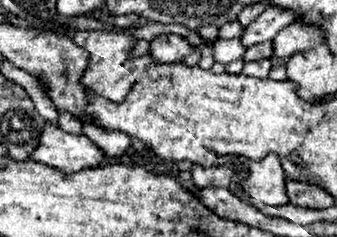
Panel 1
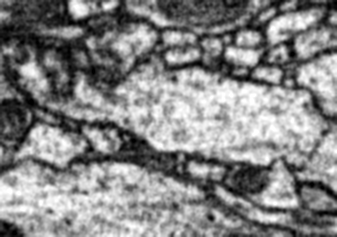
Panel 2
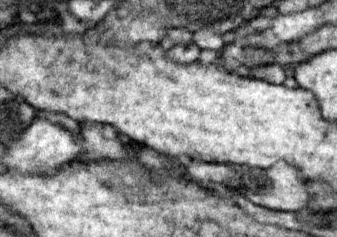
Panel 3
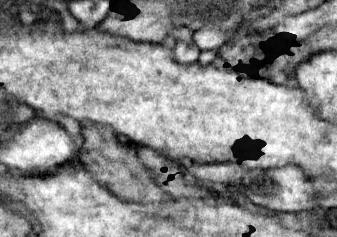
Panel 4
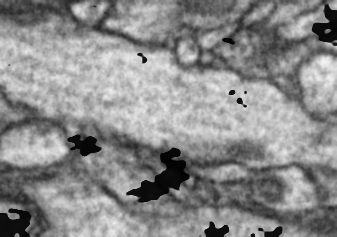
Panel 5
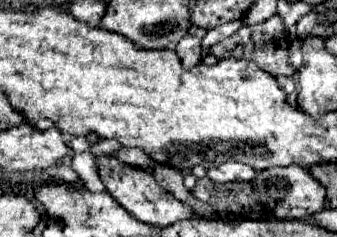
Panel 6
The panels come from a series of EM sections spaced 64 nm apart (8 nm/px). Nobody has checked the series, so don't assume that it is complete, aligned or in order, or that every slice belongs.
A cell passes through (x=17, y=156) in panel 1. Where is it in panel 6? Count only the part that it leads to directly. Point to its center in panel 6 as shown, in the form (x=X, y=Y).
(x=0, y=115)

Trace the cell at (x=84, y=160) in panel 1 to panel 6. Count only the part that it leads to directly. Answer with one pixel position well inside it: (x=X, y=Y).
(x=20, y=149)

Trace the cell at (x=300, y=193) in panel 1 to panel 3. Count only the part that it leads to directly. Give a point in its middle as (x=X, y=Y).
(x=322, y=196)

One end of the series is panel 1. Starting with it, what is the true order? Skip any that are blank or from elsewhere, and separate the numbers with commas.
1, 2, 3, 4, 5, 6

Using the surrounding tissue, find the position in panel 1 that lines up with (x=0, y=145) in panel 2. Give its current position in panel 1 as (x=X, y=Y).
(x=8, y=151)

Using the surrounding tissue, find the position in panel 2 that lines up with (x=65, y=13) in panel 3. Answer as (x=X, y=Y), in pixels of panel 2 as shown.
(x=65, y=13)

